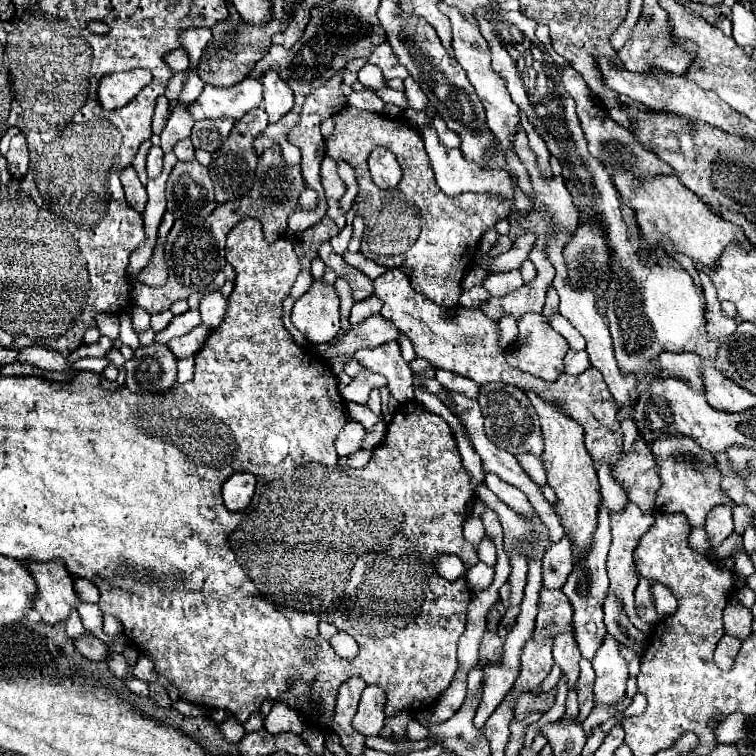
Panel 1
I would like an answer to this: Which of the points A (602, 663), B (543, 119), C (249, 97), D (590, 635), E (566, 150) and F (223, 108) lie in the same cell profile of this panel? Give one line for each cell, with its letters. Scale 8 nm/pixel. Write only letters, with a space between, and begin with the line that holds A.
A
B E
C F
D

